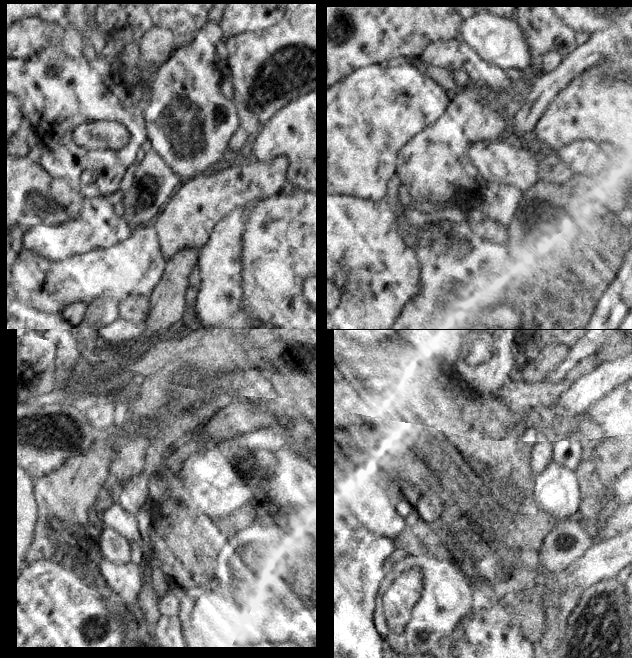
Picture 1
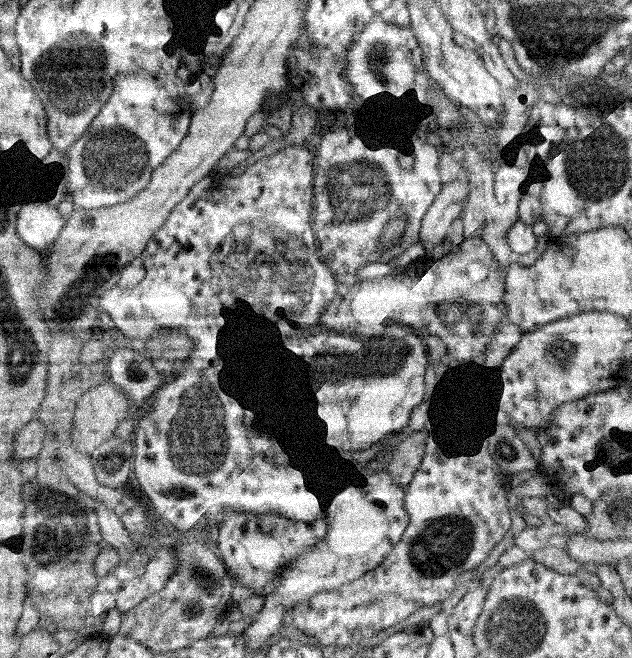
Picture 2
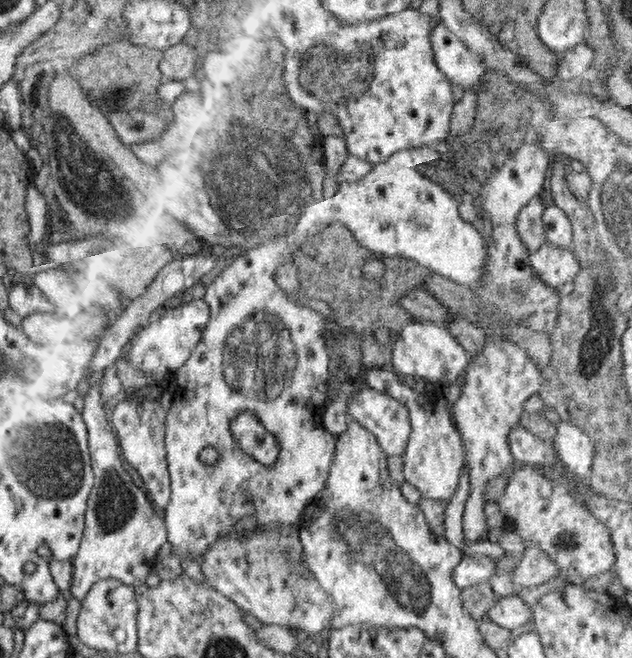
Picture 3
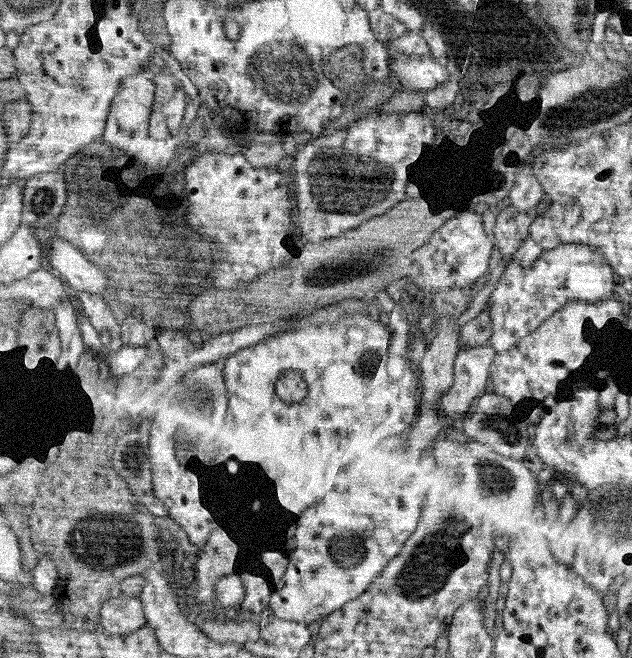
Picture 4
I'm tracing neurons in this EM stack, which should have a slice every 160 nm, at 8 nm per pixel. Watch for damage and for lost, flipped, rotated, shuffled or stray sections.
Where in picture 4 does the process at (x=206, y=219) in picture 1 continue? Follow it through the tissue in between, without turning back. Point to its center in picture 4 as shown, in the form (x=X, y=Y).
(x=473, y=367)

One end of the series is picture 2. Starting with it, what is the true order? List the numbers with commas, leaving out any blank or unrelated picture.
2, 4, 1, 3

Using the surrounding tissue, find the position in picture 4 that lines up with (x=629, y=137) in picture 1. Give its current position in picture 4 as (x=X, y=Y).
(x=83, y=648)

